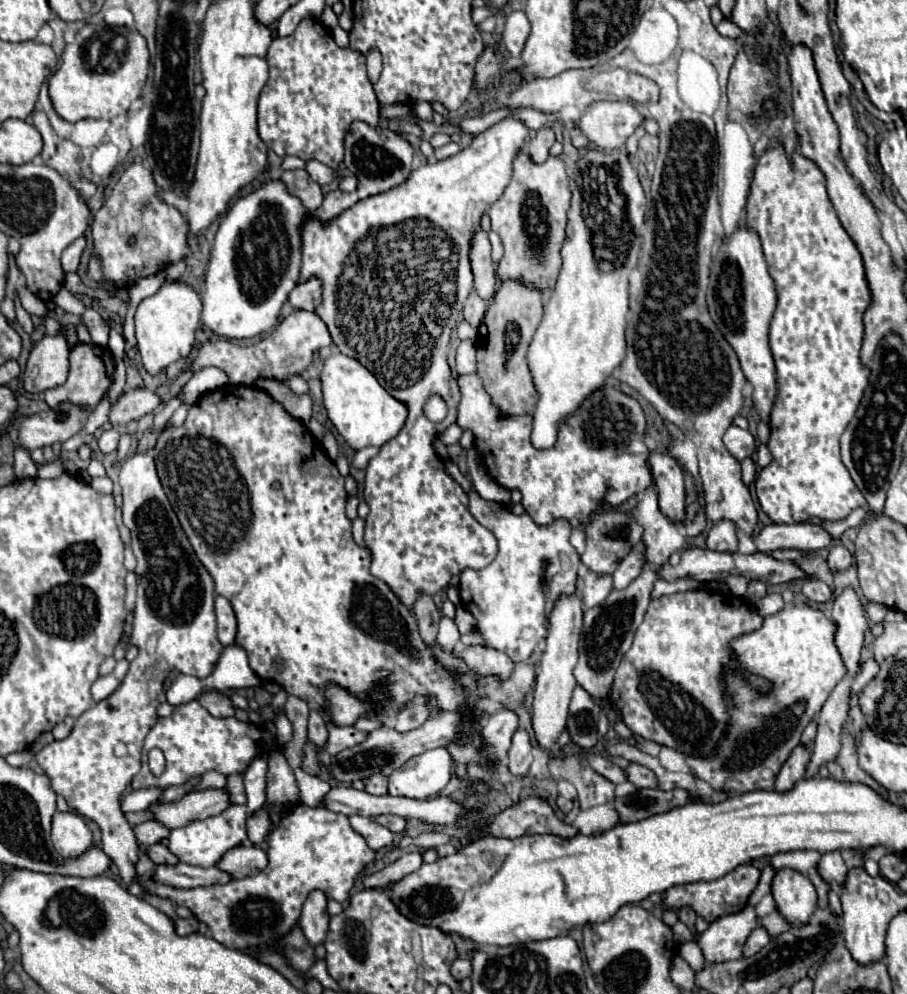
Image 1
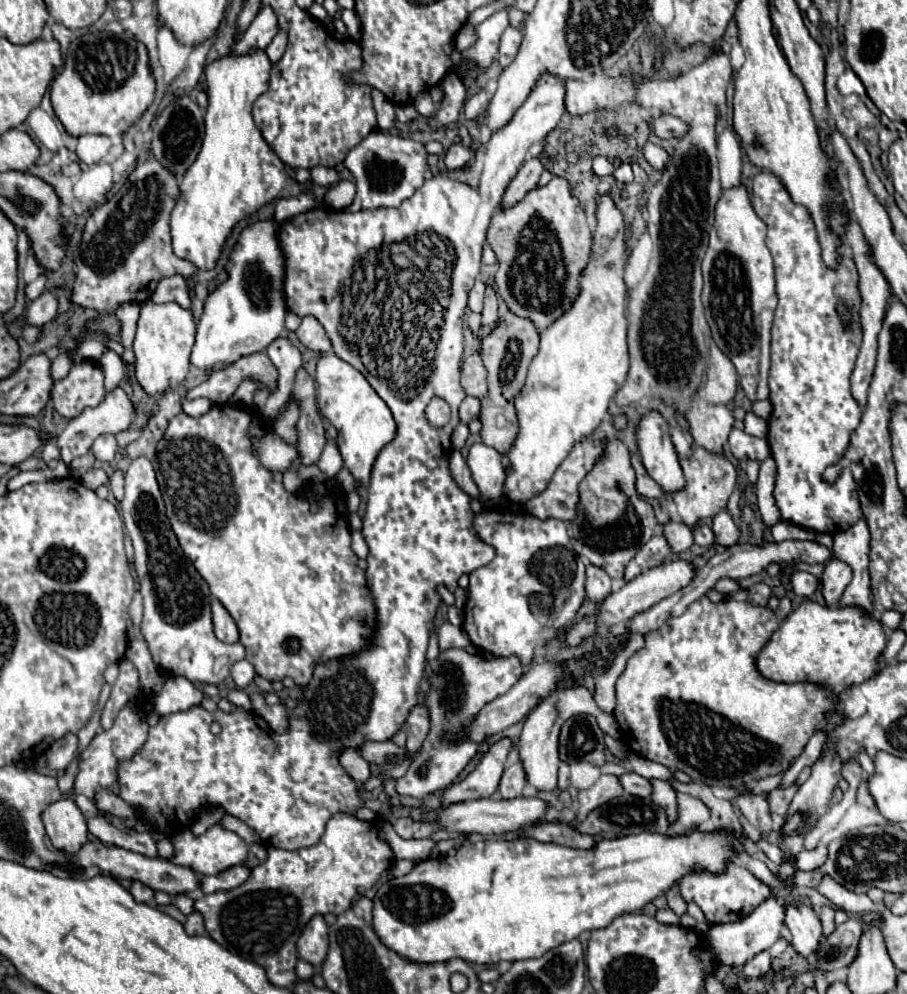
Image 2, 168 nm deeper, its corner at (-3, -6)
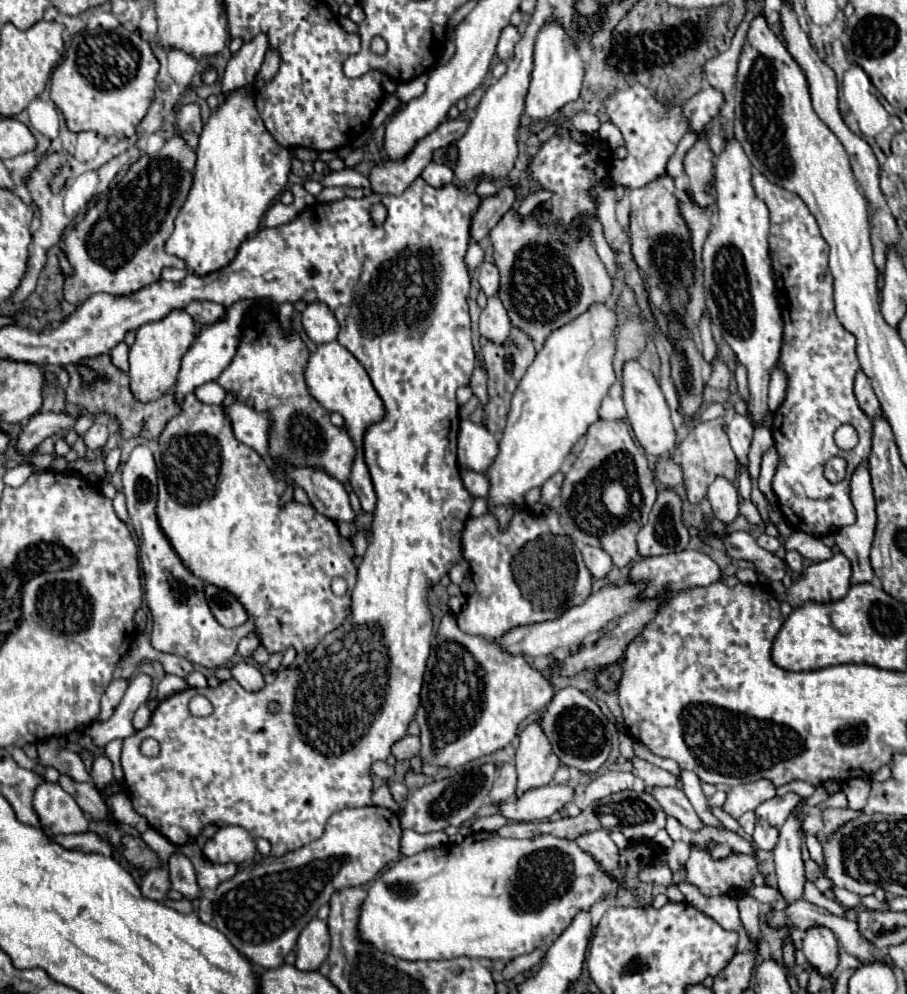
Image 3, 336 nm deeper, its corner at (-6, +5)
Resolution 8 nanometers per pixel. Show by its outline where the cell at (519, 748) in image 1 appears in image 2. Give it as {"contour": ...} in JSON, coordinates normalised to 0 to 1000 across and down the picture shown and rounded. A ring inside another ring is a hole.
{"contour":[[[568,767],[566,771],[561,771],[555,781],[552,781],[552,789],[550,789],[550,799],[555,805],[563,805],[574,801],[577,793],[579,793],[579,777],[574,773],[574,767]]]}

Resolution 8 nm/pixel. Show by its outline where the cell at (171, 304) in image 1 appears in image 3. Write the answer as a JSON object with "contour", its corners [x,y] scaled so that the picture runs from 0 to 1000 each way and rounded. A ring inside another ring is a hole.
{"contour":[[[190,311],[185,319],[161,325],[150,333],[150,345],[143,349],[143,389],[150,401],[170,403],[185,395],[194,385],[198,363],[216,339],[216,325],[203,311]]]}

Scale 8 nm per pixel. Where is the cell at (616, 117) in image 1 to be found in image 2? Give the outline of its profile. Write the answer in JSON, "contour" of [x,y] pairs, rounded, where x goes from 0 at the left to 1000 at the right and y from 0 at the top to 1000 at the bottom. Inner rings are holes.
{"contour":[[[729,117],[729,119],[718,119],[716,121],[718,127],[720,127],[720,133],[727,137],[727,139],[751,139],[760,127],[757,123],[753,123],[751,119],[746,117]]]}

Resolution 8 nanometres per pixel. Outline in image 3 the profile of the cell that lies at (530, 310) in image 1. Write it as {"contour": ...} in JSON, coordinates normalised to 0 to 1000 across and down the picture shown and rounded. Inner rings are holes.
{"contour":[[[564,329],[560,343],[556,343],[556,347],[547,347],[545,343],[536,341],[531,347],[531,357],[534,357],[534,369],[538,373],[538,405],[534,407],[534,426],[540,436],[553,436],[558,428],[560,411],[562,411],[562,401],[573,381],[578,379],[582,367],[587,365],[591,357],[591,349],[589,349],[589,343],[582,339],[582,335]]]}

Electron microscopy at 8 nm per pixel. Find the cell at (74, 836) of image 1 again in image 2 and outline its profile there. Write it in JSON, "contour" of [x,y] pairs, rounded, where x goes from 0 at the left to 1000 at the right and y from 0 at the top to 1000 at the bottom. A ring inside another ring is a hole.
{"contour":[[[63,805],[54,809],[45,825],[50,829],[52,841],[56,843],[58,851],[69,857],[85,857],[96,847],[96,829],[94,821],[85,813],[80,805]]]}

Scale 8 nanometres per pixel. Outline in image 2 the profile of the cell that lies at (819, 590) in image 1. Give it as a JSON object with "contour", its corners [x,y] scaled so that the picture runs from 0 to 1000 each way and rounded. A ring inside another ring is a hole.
{"contour":[[[877,573],[872,577],[872,590],[879,600],[894,600],[901,594],[901,581],[892,575],[881,575]]]}

